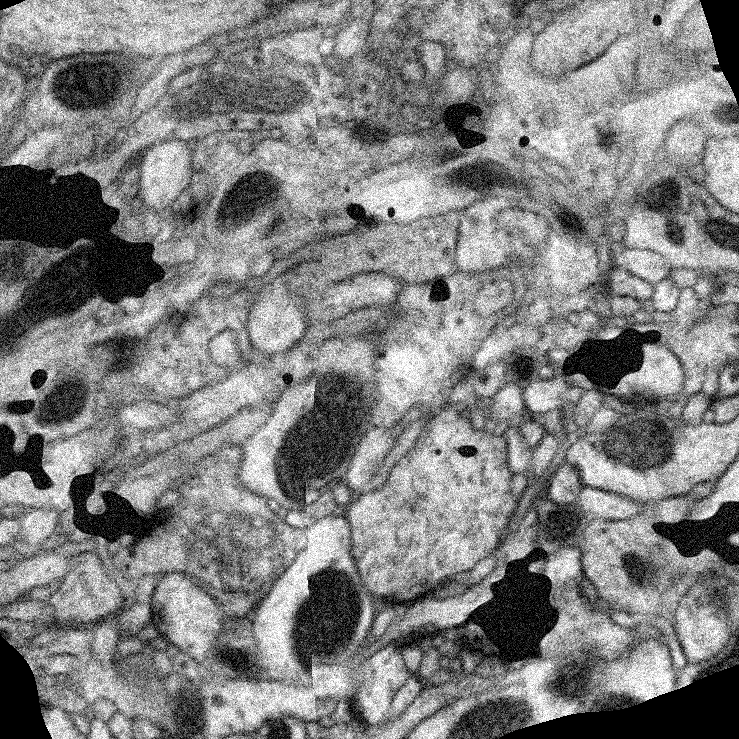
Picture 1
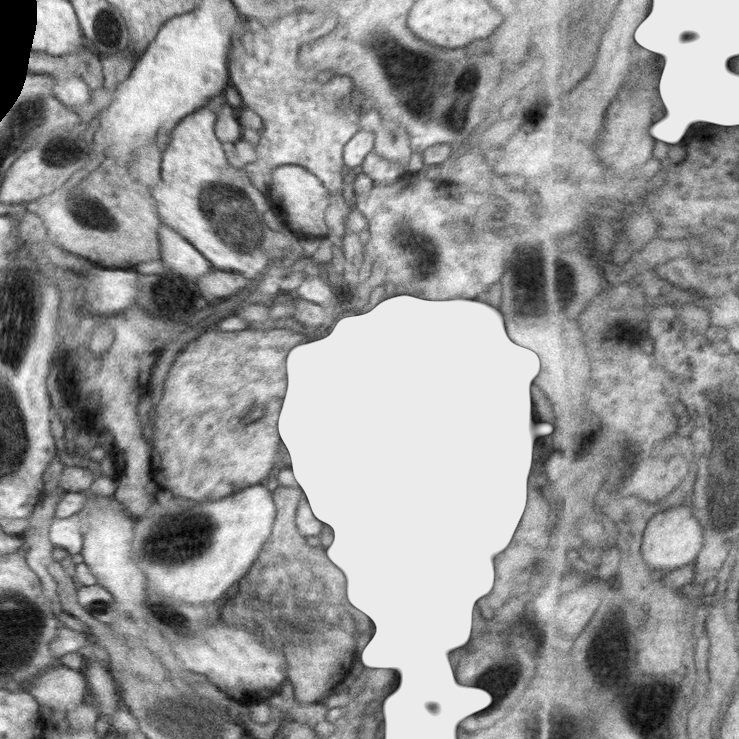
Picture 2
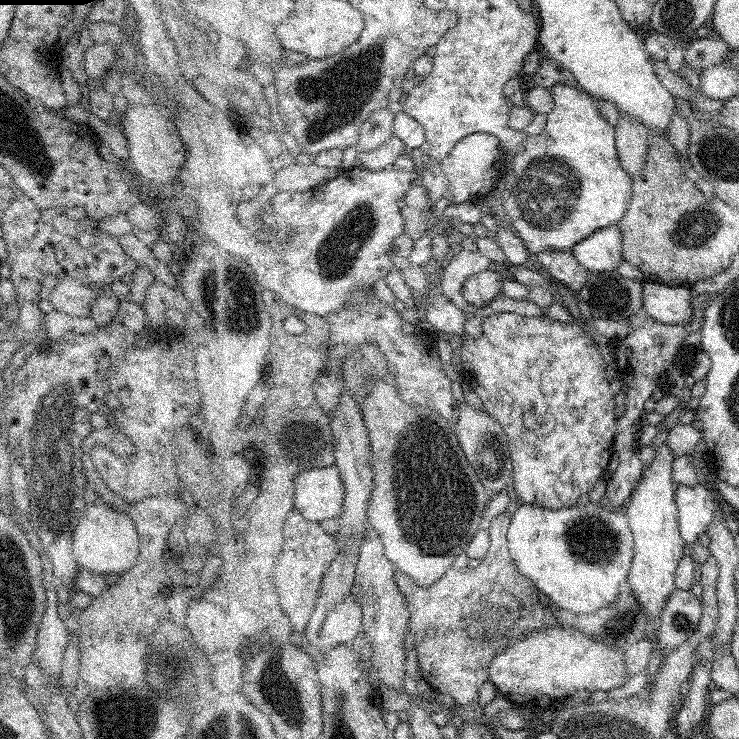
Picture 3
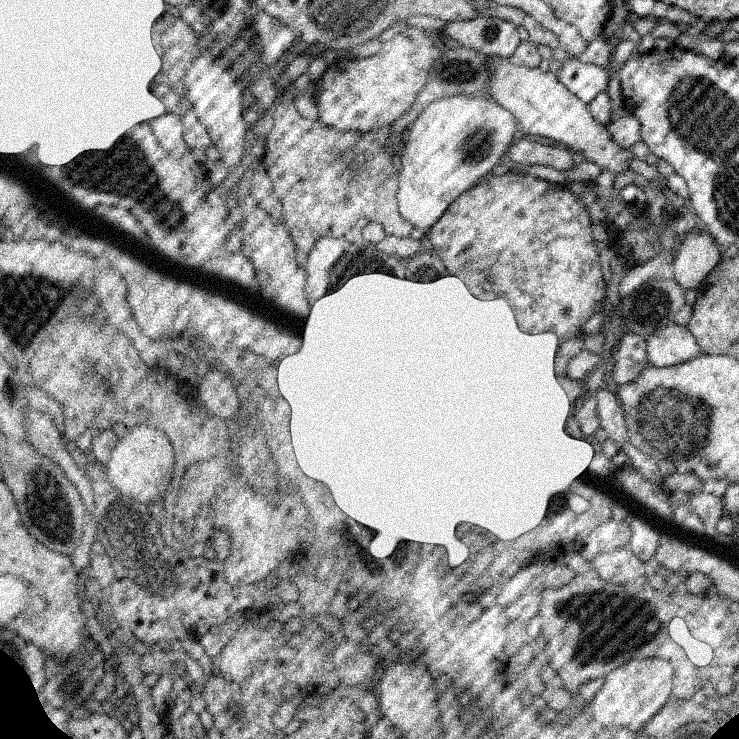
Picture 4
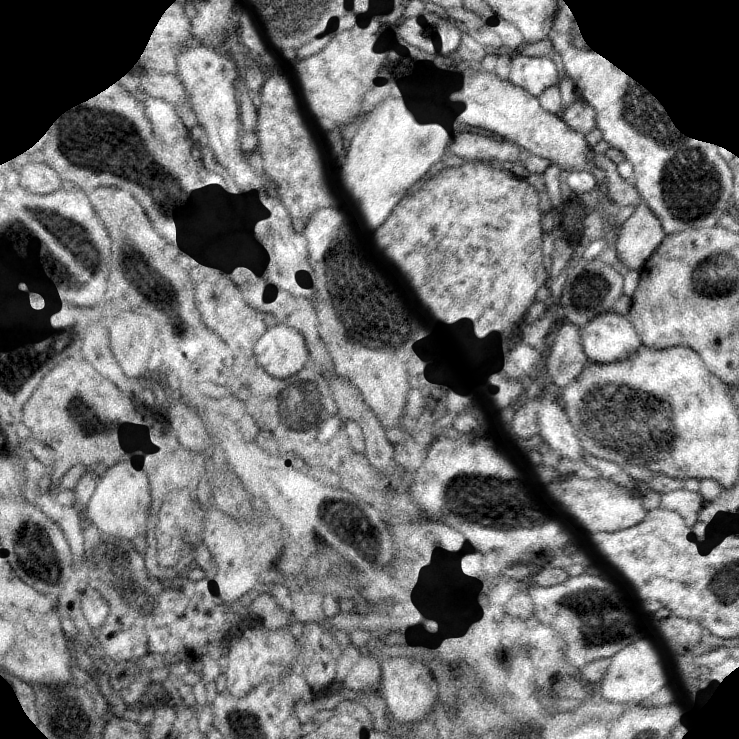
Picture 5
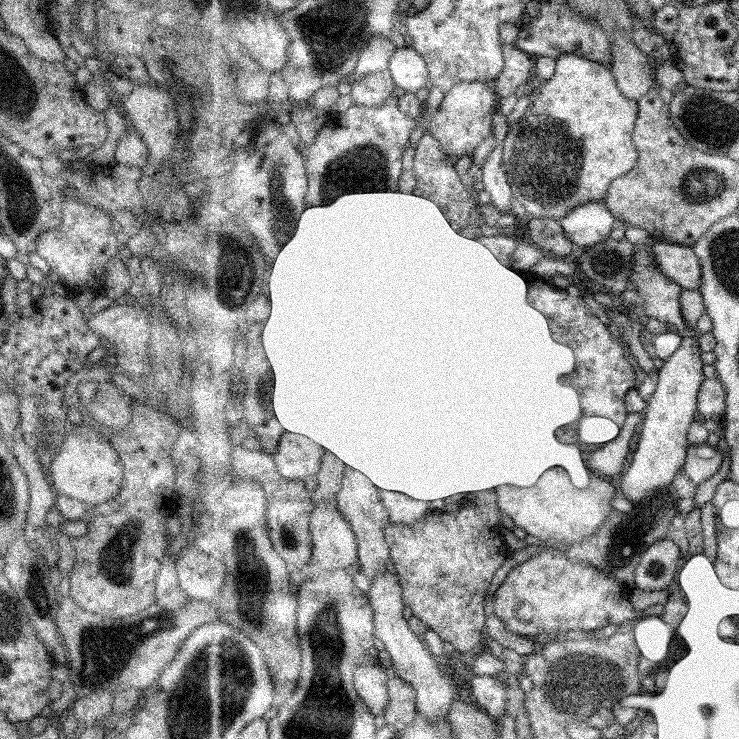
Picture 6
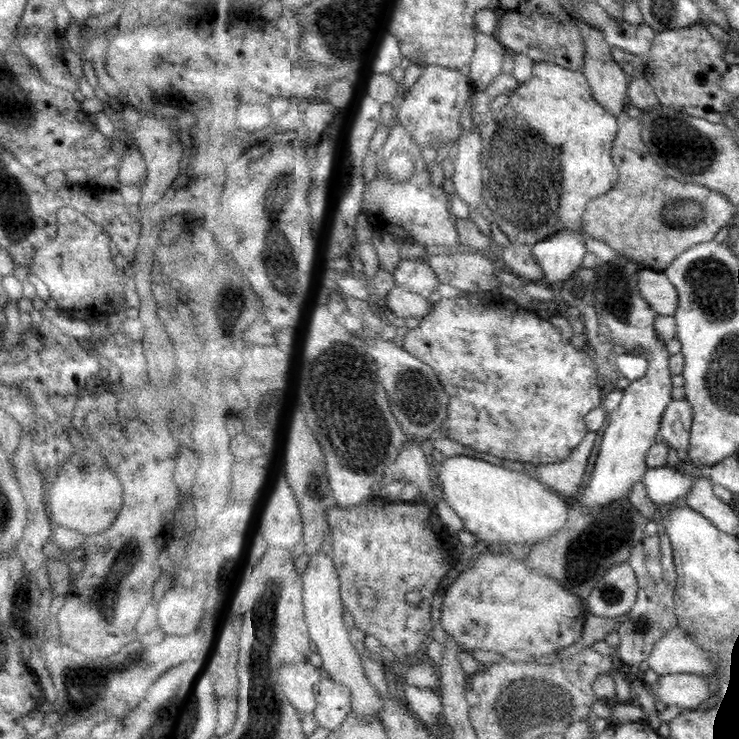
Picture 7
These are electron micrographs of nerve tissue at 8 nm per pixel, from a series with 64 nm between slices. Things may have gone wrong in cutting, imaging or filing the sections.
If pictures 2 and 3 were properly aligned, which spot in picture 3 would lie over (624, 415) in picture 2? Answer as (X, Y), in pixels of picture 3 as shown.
(163, 412)

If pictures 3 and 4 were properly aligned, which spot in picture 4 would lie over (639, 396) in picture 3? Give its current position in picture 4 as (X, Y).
(610, 205)

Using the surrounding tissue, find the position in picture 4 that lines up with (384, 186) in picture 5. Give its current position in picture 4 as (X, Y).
(440, 185)

